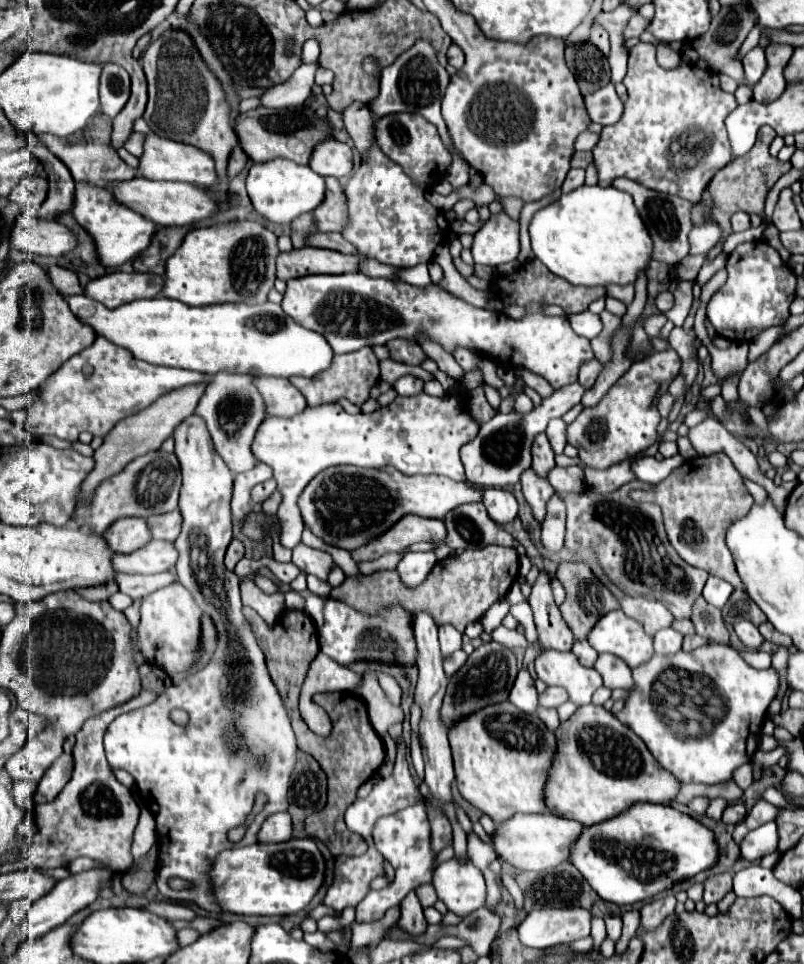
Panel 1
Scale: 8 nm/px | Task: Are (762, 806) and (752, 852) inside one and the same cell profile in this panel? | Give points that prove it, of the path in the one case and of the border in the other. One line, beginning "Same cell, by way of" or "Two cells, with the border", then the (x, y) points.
Two cells, with the border (739, 845), (752, 830), (767, 824), (769, 821), (775, 821)

